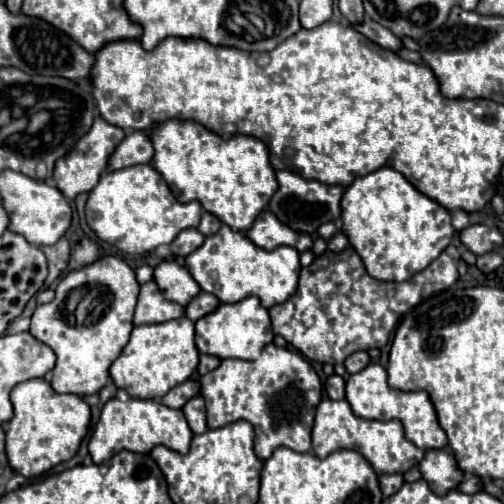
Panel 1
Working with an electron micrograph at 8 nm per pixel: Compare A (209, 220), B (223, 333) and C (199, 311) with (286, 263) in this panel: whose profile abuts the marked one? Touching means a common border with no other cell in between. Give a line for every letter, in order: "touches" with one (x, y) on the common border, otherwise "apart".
A: touches (214, 232)
B: touches (245, 298)
C: touches (213, 294)

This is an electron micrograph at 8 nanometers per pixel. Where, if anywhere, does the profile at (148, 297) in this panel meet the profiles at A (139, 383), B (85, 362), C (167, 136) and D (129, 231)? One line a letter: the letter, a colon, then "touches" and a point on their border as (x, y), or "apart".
A: touches (160, 322)
B: touches (135, 305)
C: apart
D: apart

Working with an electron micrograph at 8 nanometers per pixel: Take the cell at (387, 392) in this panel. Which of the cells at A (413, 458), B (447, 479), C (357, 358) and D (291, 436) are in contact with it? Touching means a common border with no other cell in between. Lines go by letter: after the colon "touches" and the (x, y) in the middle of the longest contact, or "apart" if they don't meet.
A: touches (385, 420)
B: touches (436, 448)
C: touches (361, 369)
D: apart

